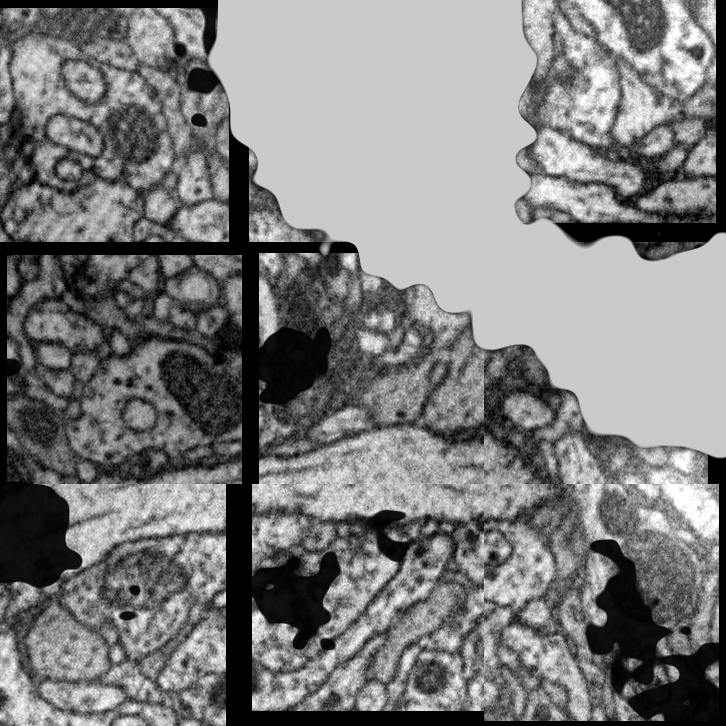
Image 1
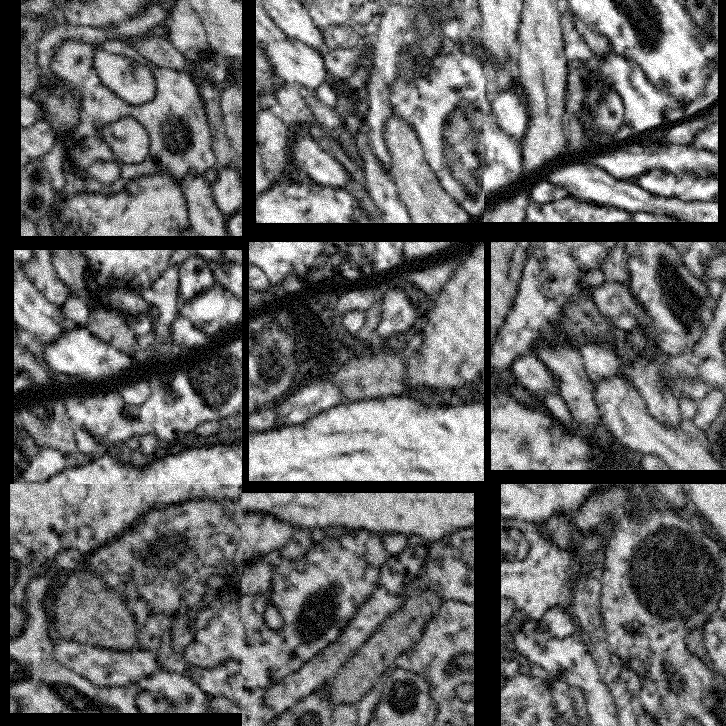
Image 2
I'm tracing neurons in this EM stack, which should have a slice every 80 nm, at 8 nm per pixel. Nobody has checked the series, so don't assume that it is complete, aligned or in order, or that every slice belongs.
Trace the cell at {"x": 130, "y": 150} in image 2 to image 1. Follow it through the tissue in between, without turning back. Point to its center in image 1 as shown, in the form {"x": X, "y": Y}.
{"x": 77, "y": 135}

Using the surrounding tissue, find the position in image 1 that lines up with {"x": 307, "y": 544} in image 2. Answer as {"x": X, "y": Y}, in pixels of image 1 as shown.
{"x": 331, "y": 532}

